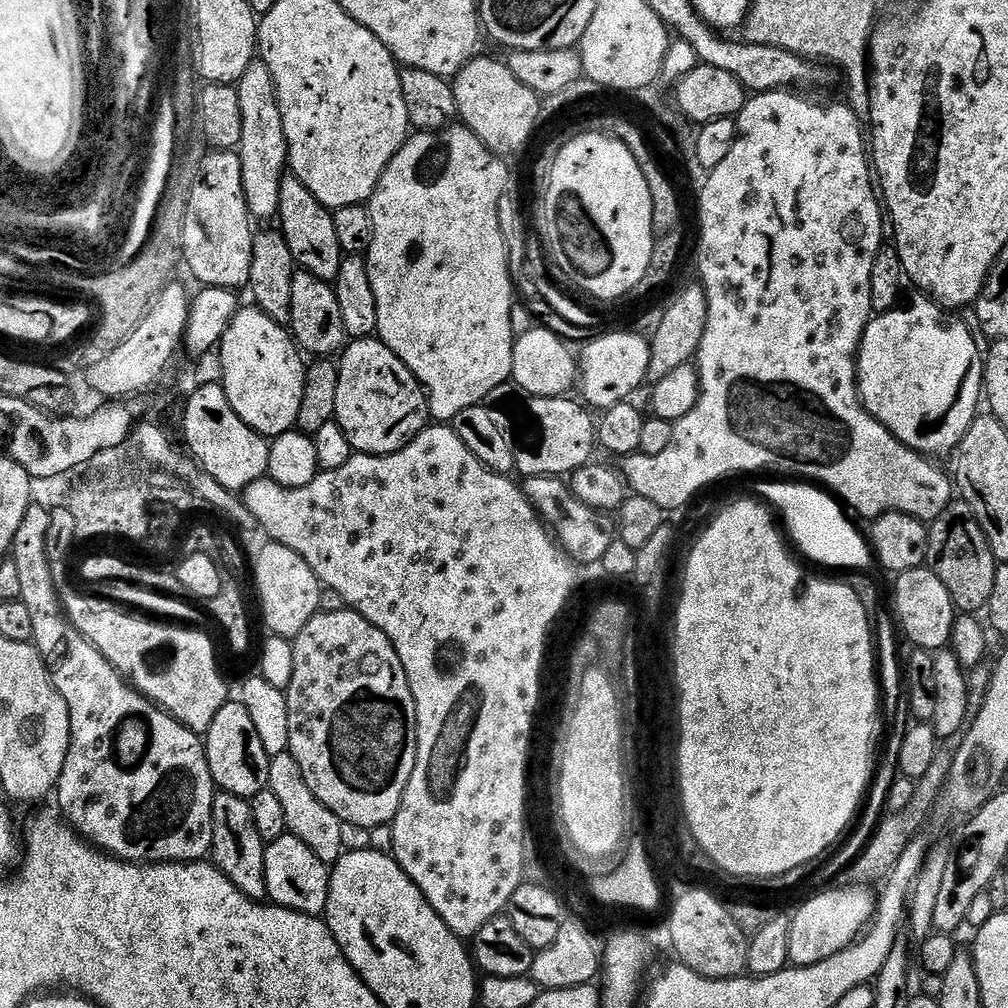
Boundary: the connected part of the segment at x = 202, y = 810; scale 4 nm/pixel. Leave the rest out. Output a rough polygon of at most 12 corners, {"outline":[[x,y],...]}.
{"outline":[[49,509],[15,534],[20,599],[70,714],[54,793],[121,860],[203,861],[204,740],[68,623]]}

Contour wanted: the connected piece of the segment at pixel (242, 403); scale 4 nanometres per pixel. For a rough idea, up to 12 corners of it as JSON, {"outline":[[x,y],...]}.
{"outline":[[244,306],[220,339],[234,414],[293,431],[306,360],[289,329]]}

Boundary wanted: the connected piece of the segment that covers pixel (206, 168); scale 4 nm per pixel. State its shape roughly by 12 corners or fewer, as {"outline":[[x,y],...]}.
{"outline":[[236,150],[204,157],[183,263],[206,288],[250,282],[254,217]]}

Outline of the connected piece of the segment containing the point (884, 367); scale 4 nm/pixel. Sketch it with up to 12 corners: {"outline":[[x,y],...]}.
{"outline":[[930,296],[873,315],[864,409],[951,457],[981,411],[985,357]]}

